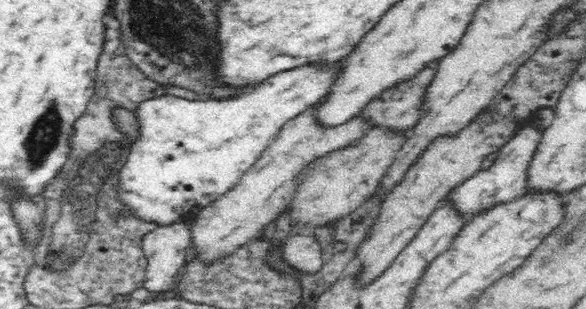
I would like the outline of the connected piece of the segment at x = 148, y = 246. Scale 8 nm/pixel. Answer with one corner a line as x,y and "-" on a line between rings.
188,220
177,221
169,227
157,226
141,240
142,253
149,259
143,287
149,291
167,291
175,288
179,274
184,270
185,249
189,247

